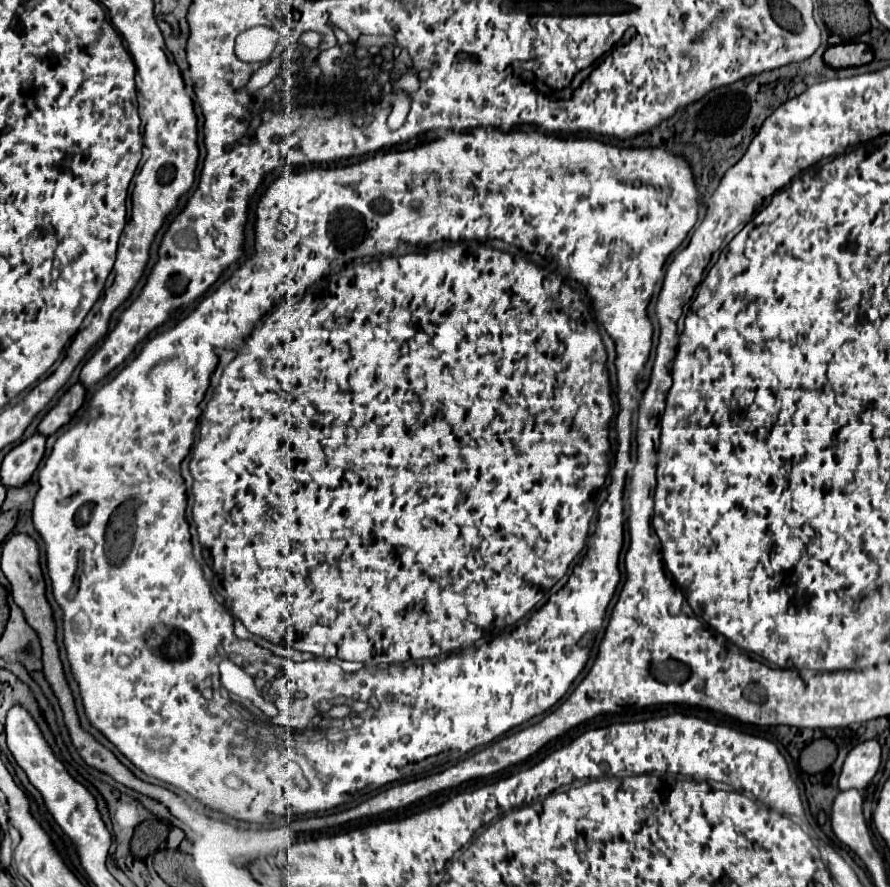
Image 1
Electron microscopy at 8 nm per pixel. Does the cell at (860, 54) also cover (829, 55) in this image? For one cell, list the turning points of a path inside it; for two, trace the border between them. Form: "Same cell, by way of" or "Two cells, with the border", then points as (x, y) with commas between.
Same cell, by way of (845, 51)

